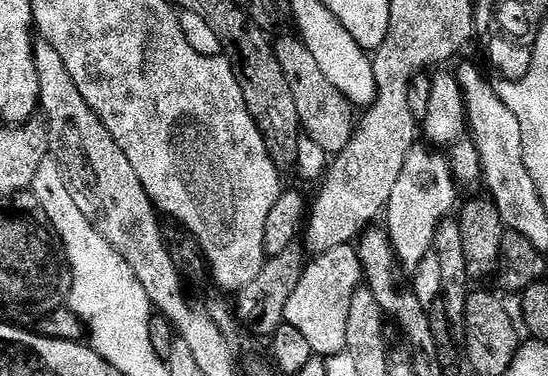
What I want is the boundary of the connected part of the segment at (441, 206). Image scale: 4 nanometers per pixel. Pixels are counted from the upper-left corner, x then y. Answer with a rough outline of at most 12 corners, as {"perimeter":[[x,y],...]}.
{"perimeter":[[416,145],[384,212],[410,273],[459,202],[447,158]]}

